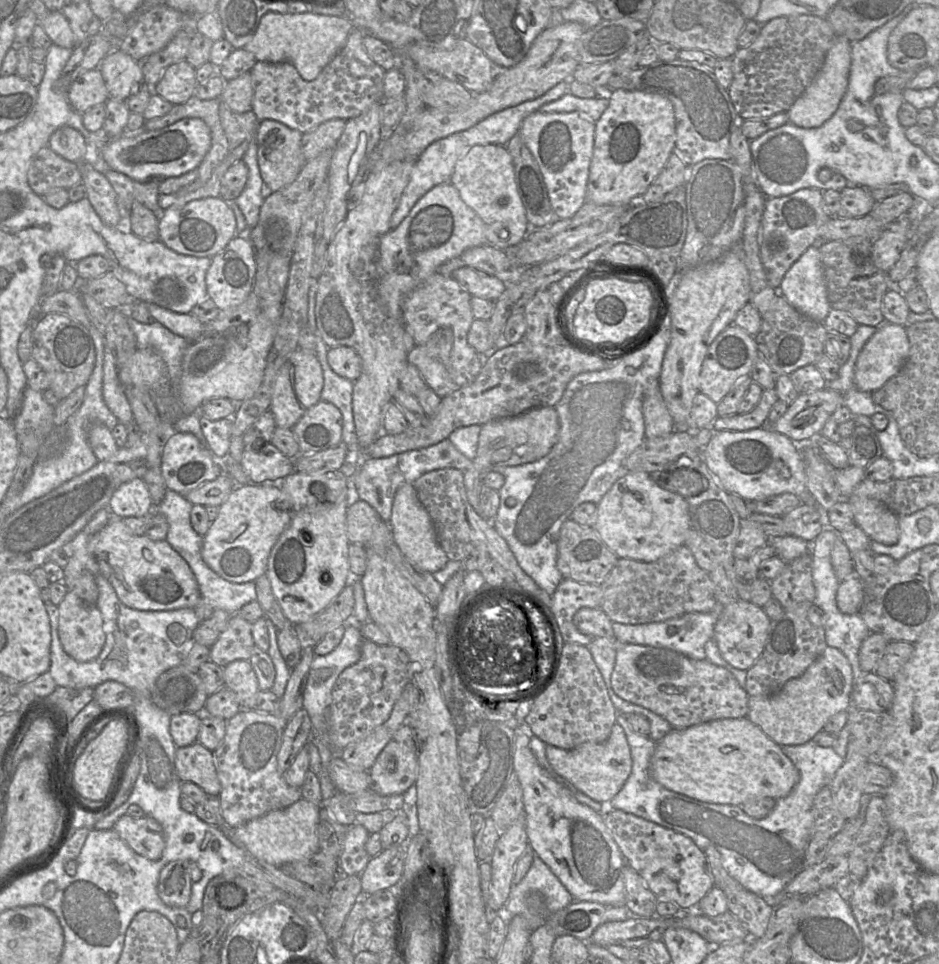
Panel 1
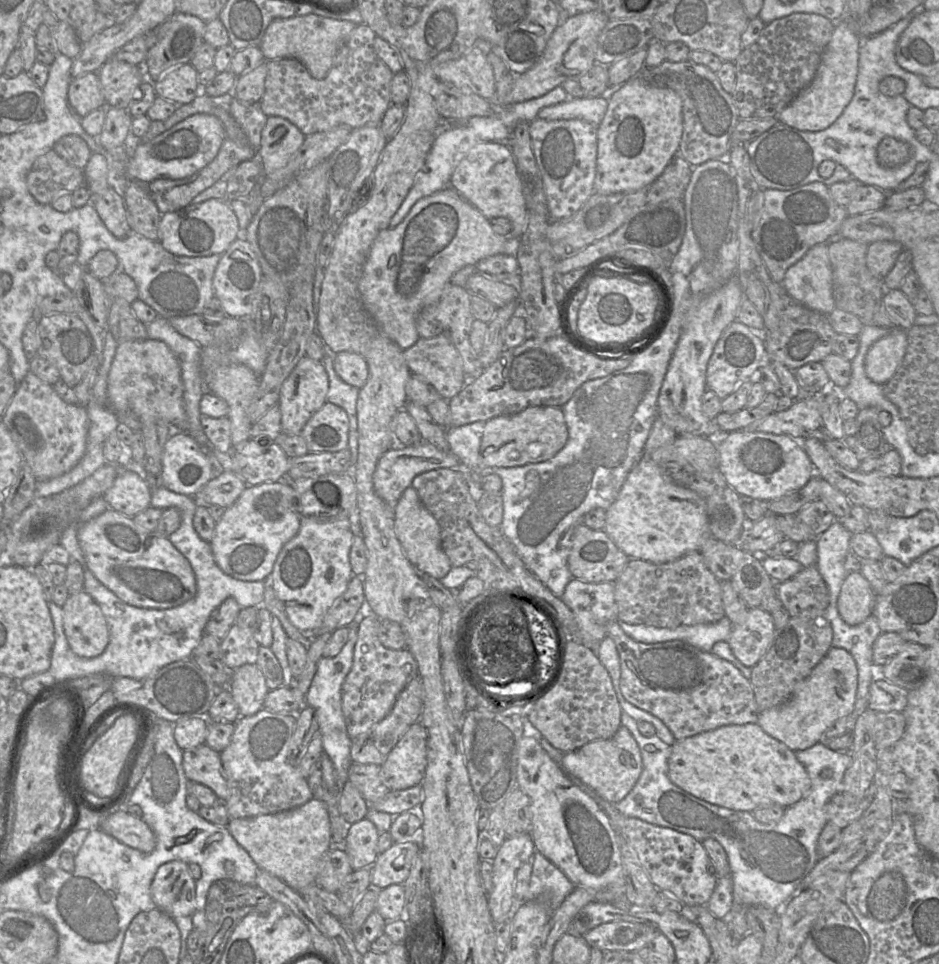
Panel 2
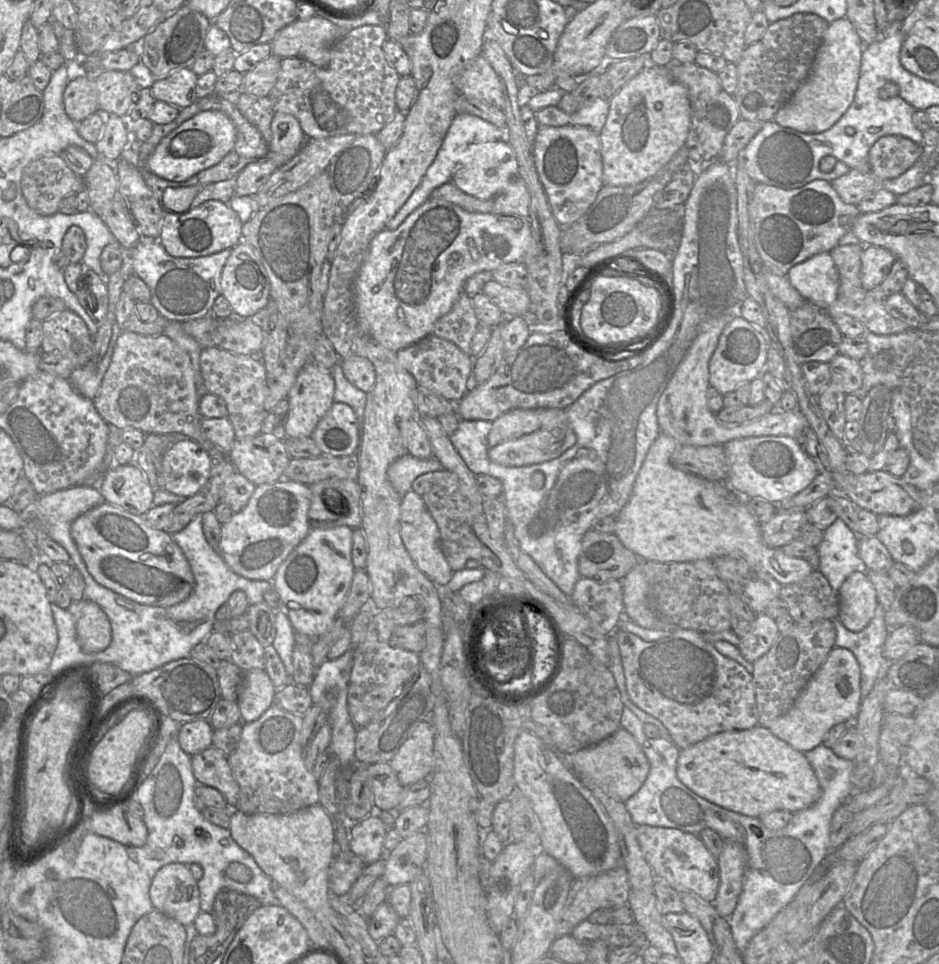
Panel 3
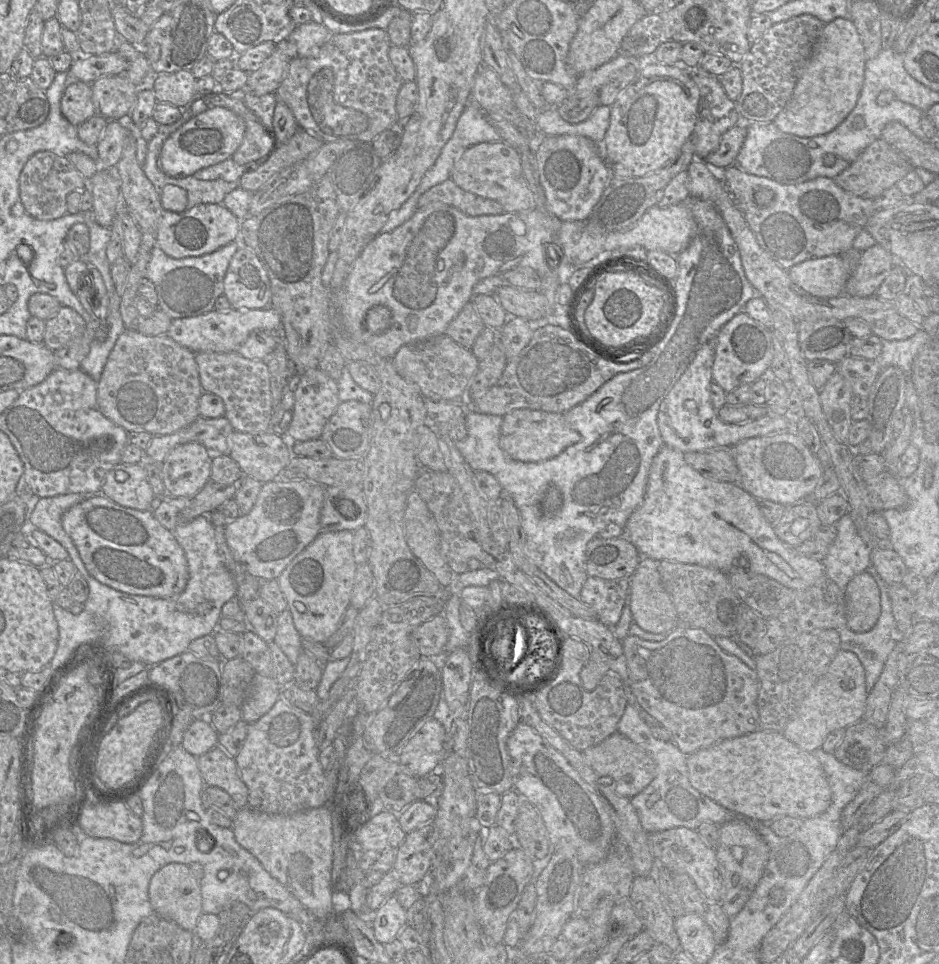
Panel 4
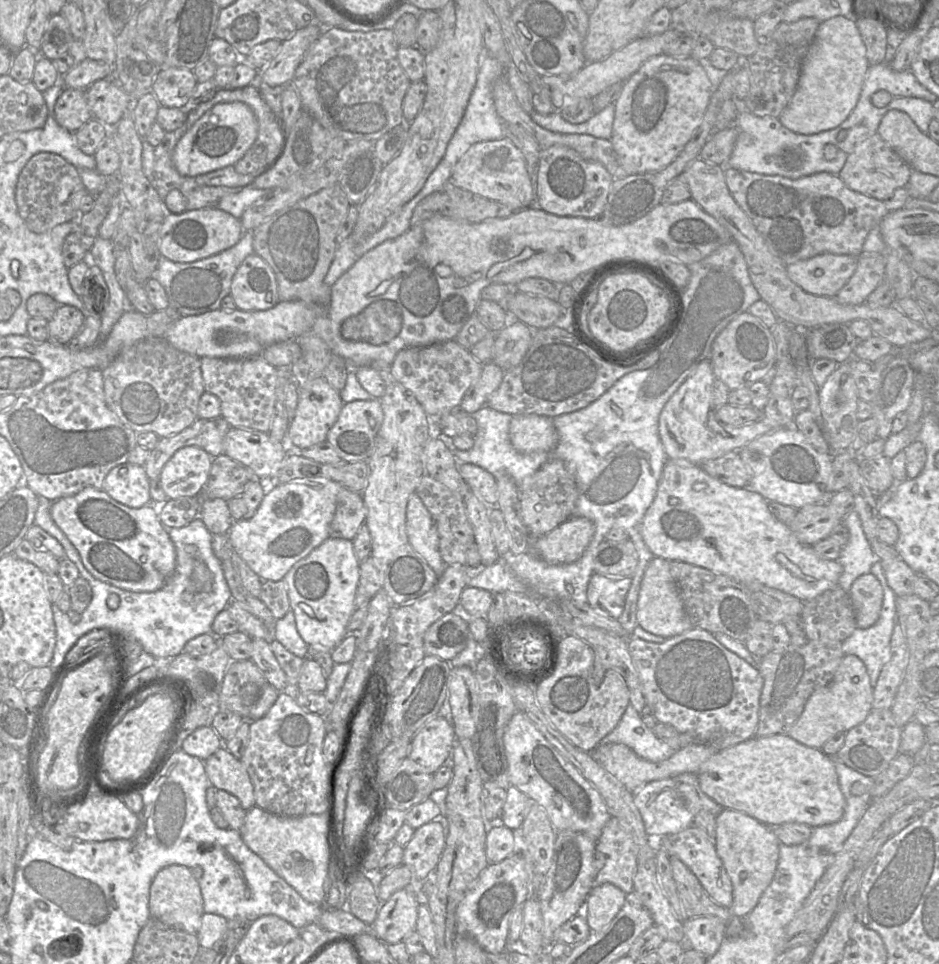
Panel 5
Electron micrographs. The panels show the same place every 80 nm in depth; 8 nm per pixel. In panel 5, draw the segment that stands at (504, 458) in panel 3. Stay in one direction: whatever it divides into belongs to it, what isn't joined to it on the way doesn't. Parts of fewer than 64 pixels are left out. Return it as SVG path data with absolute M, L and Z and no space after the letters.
M517 414L509 424L509 439L518 452L532 453L551 450L558 441L558 434L550 417Z

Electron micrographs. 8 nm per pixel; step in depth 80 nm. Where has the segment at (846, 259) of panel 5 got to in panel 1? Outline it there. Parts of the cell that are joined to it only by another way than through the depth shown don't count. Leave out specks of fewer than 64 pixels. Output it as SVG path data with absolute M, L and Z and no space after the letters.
M814 243L792 264L779 286L780 294L805 316L823 322L831 310L819 243Z

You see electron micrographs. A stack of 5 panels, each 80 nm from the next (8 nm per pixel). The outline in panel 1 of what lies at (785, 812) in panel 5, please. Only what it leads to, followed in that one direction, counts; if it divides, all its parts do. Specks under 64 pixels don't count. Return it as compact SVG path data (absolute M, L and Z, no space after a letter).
M747 717L712 720L674 729L656 742L651 777L665 788L703 802L741 806L751 798L787 796L800 779L782 746Z

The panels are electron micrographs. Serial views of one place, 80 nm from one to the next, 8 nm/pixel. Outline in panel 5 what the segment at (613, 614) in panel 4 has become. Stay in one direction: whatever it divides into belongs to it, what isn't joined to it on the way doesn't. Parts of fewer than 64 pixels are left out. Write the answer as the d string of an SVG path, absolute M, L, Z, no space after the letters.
M594 573L590 578L587 589L588 604L594 608L601 608L613 618L619 619L624 611L631 583L631 577L612 579Z

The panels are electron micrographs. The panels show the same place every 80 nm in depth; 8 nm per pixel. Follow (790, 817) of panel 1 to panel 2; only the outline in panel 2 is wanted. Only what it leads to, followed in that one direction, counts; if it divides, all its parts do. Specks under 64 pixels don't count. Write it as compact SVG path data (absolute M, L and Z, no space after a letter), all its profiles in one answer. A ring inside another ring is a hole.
M624 711L620 721L640 748L643 768L632 790L615 804L616 809L626 817L689 834L701 843L707 838L714 838L723 846L733 882L733 906L728 922L735 941L742 939L749 933L745 917L747 908L762 905L779 911L818 862L817 842L827 823L826 804L833 795L842 792L844 773L851 764L850 754L834 751L822 742L795 751L796 758L809 775L810 789L798 802L785 807L786 811L778 822L765 824L757 821L751 812L709 803L675 785L668 776L672 746L656 735L643 736L638 730L638 721ZM824 768L833 770L832 778L821 777Z

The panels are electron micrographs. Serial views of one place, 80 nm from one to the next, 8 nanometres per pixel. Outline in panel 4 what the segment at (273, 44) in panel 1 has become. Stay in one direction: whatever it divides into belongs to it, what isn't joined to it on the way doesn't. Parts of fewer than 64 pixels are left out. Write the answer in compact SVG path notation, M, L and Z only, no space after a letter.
M310 21L297 25L287 39L295 44L298 56L316 57L331 34L324 24Z

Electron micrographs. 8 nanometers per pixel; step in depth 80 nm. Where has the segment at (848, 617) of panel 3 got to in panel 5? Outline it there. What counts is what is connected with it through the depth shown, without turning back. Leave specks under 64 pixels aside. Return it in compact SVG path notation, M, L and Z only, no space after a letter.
M871 573L859 576L849 590L856 617L857 628L865 629L876 623L880 616L883 589Z

